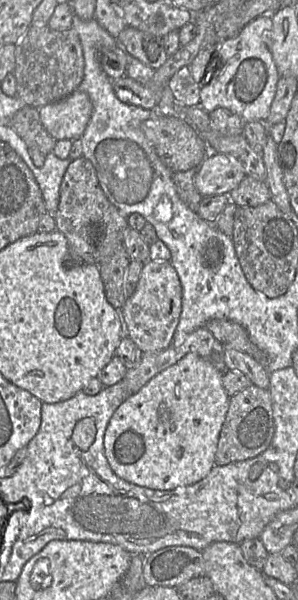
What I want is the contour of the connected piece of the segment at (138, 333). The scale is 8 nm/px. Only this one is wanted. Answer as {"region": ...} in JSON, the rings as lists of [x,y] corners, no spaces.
{"region":[[[149,260],[143,265],[134,293],[127,297],[120,310],[124,335],[131,338],[143,353],[164,350],[172,343],[181,309],[182,287],[171,262]]]}

